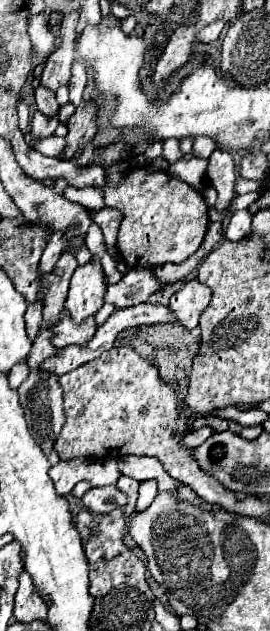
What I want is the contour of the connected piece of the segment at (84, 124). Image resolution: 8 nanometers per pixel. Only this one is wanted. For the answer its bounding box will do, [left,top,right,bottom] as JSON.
[65,101,97,161]

